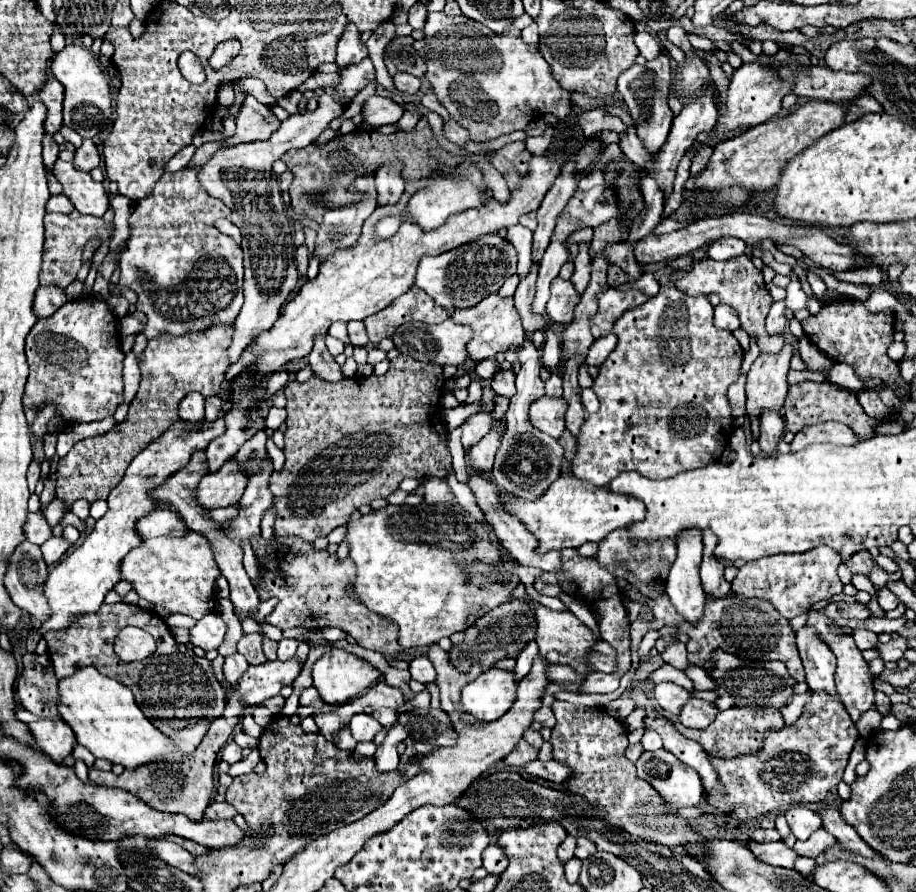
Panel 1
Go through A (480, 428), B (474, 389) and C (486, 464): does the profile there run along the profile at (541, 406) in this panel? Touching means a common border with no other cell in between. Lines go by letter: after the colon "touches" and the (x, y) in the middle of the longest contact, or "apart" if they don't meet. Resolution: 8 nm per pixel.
A: apart
B: apart
C: apart

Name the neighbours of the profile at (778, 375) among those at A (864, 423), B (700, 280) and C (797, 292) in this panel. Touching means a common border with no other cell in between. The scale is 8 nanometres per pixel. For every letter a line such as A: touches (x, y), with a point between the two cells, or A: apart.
A: touches (784, 399)
B: touches (773, 353)
C: apart

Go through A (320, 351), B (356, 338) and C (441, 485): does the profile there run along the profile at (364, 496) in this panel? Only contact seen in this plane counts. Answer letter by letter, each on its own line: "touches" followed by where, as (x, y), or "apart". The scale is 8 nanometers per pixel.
A: touches (329, 380)
B: apart
C: touches (434, 476)

